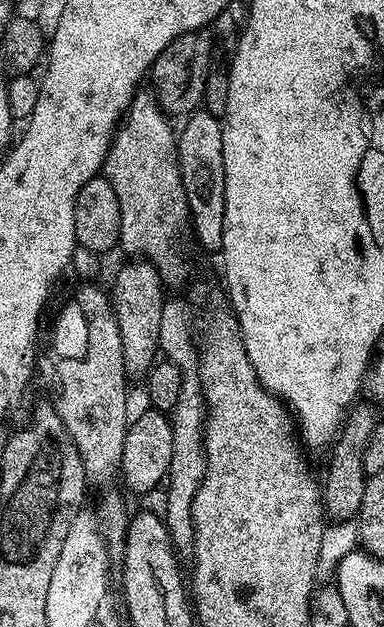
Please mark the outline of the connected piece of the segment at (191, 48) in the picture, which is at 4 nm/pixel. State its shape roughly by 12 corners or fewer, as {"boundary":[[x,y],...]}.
{"boundary":[[209,27],[180,34],[149,79],[167,117],[199,111],[214,59]]}

